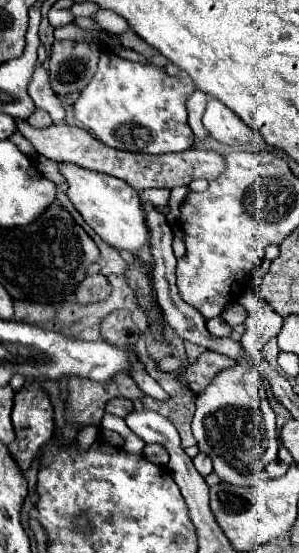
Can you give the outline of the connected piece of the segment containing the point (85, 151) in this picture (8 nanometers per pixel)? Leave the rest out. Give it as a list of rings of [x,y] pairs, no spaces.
[[[18,121],[18,131],[36,147],[36,151],[48,159],[54,159],[58,163],[74,163],[82,169],[88,171],[98,171],[106,173],[112,177],[118,177],[126,181],[130,187],[136,191],[152,189],[152,187],[178,187],[178,185],[188,185],[192,179],[214,179],[218,173],[222,173],[222,155],[214,151],[198,151],[198,149],[188,149],[182,153],[166,153],[166,155],[144,155],[144,153],[128,153],[128,151],[118,151],[110,149],[98,139],[94,139],[88,131],[72,125],[50,125],[46,129],[34,129],[26,121],[24,125]]]

